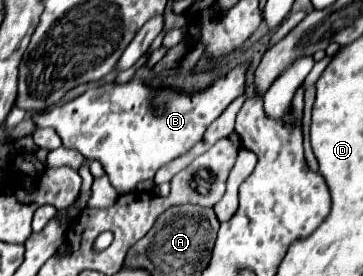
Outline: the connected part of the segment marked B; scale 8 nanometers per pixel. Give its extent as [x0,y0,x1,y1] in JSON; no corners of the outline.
[32,66,246,194]

